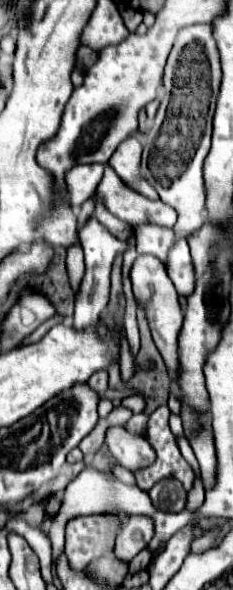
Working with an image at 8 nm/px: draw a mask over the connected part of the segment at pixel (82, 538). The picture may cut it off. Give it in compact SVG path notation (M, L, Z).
M86 515L66 525L66 555L74 569L84 569L90 561L112 555L114 537L120 527L118 517Z

